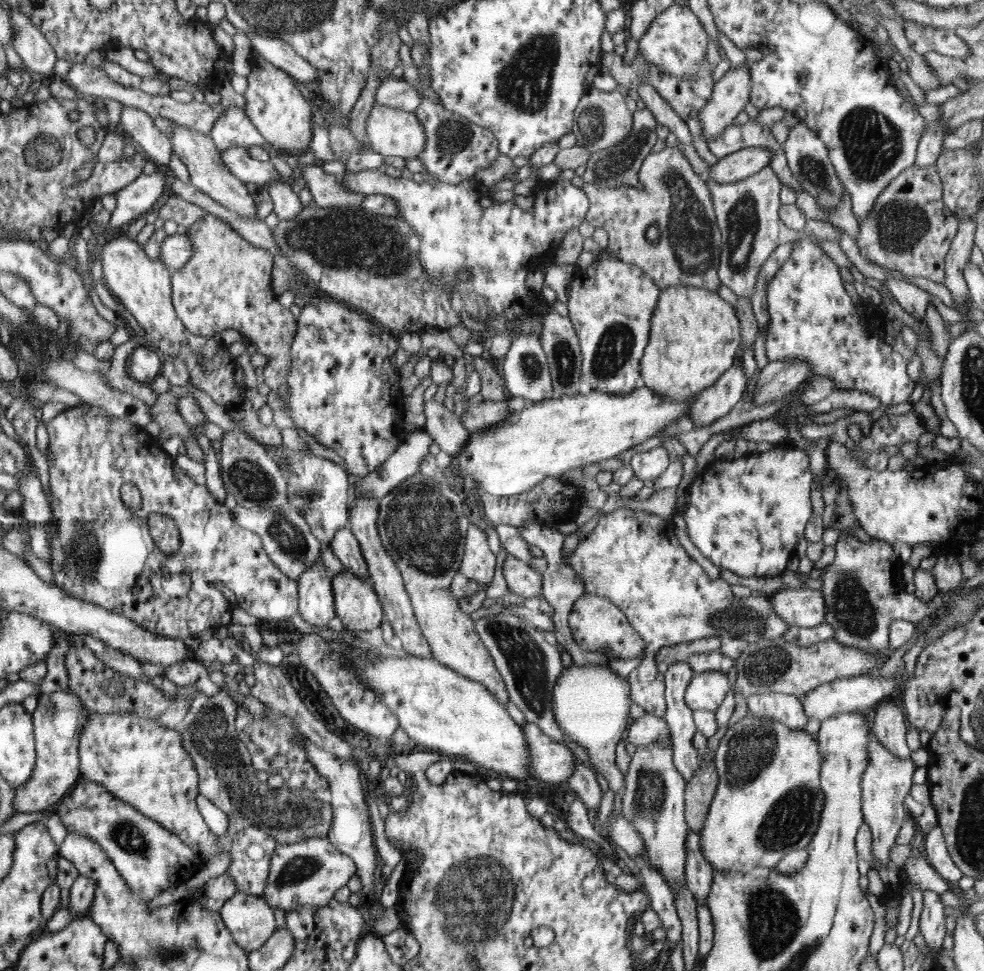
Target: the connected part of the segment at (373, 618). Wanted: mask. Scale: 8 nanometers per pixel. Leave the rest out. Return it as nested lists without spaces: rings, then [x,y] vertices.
[[[346,570],[334,576],[335,578],[335,601],[336,614],[340,618],[346,630],[352,630],[355,635],[360,632],[370,632],[376,630],[382,624],[382,608],[370,580],[360,579],[359,576],[351,574]]]

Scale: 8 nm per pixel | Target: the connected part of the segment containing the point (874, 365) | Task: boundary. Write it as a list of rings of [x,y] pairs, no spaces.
[[[796,237],[792,240],[792,256],[770,279],[766,287],[766,298],[769,320],[765,347],[770,361],[804,360],[810,364],[810,376],[830,378],[836,391],[860,390],[878,398],[881,404],[890,406],[909,402],[915,383],[906,373],[908,359],[900,356],[879,336],[887,320],[882,309],[888,309],[888,306],[884,304],[872,313],[865,310],[865,322],[862,323],[852,298],[846,293],[838,266],[825,254],[818,241]]]

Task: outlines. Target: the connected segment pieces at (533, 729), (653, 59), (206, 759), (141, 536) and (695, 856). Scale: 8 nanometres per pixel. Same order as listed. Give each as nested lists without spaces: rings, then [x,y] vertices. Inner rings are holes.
[[[534,722],[522,726],[531,744],[532,764],[528,767],[531,782],[565,783],[574,775],[574,753],[570,748],[563,742],[554,742]]]
[[[674,2],[664,13],[656,16],[650,27],[639,40],[639,52],[654,66],[658,66],[668,76],[690,76],[696,79],[700,70],[700,62],[703,62],[708,50],[708,34],[696,14],[692,14],[686,6]]]
[[[229,687],[213,695],[204,704],[194,721],[180,735],[182,745],[194,759],[199,771],[199,794],[211,799],[230,818],[230,828],[220,836],[220,848],[230,851],[232,837],[244,829],[260,829],[273,836],[277,844],[289,845],[308,838],[328,839],[332,824],[332,805],[313,796],[298,796],[284,786],[280,774],[270,774],[266,783],[256,777],[251,752],[239,738],[235,719],[238,707]]]
[[[80,405],[76,407],[69,407],[66,411],[55,416],[46,425],[48,435],[50,436],[50,446],[48,446],[48,452],[46,452],[47,460],[50,467],[50,495],[49,506],[56,520],[56,535],[50,539],[50,533],[47,533],[48,548],[50,548],[50,554],[52,554],[52,561],[50,567],[54,573],[54,584],[62,590],[67,591],[68,595],[72,598],[78,598],[84,602],[96,604],[106,610],[110,610],[116,614],[124,615],[131,618],[134,622],[138,623],[142,628],[149,630],[157,635],[162,635],[171,639],[188,640],[188,638],[198,637],[200,632],[204,630],[212,630],[214,628],[228,627],[230,624],[230,604],[226,602],[226,598],[222,596],[222,592],[218,592],[214,588],[214,582],[221,582],[235,593],[236,602],[238,608],[243,608],[246,612],[255,616],[261,621],[273,620],[280,621],[290,618],[293,614],[299,612],[299,589],[298,583],[291,580],[286,574],[279,570],[275,566],[274,560],[267,554],[266,549],[263,546],[263,541],[260,535],[256,536],[255,531],[248,532],[246,528],[240,528],[230,510],[222,504],[218,504],[210,492],[206,490],[206,486],[198,486],[194,484],[174,462],[170,456],[166,456],[162,452],[161,442],[156,440],[156,437],[151,436],[145,430],[145,427],[138,427],[134,423],[128,423],[122,418],[112,416],[106,409],[102,407],[95,407],[94,405],[88,405],[88,412],[83,412]],[[124,483],[133,484],[133,486],[139,490],[139,494],[142,498],[142,507],[140,511],[130,511],[121,498],[121,489]],[[152,514],[166,515],[172,518],[176,528],[180,530],[180,549],[176,553],[168,553],[160,550],[158,544],[156,544],[154,536],[151,534],[150,529],[150,516]]]
[[[690,829],[686,836],[686,884],[695,902],[707,906],[713,868],[700,850],[700,834]]]

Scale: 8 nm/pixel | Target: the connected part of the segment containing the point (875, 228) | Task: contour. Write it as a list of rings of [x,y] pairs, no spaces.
[[[935,164],[932,166],[910,166],[884,188],[874,201],[872,211],[859,222],[860,232],[856,239],[860,254],[868,262],[874,262],[888,270],[898,270],[906,276],[922,276],[937,283],[945,279],[945,260],[952,240],[958,233],[958,216],[948,211],[942,198],[942,181]]]

